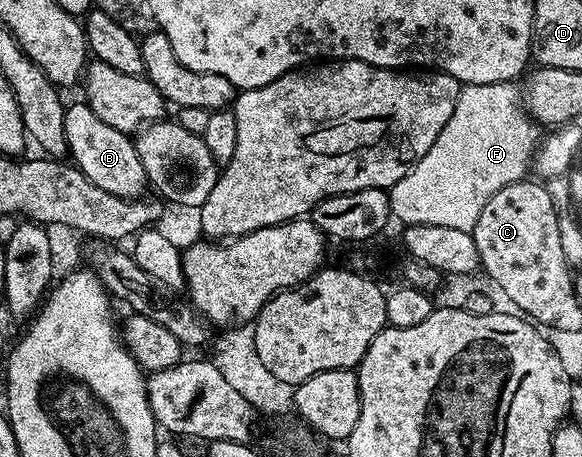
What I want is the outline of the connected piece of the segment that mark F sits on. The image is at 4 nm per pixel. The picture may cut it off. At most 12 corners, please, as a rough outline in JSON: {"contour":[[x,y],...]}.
{"contour":[[516,83],[464,85],[388,189],[402,225],[472,232],[526,179],[539,125]]}

